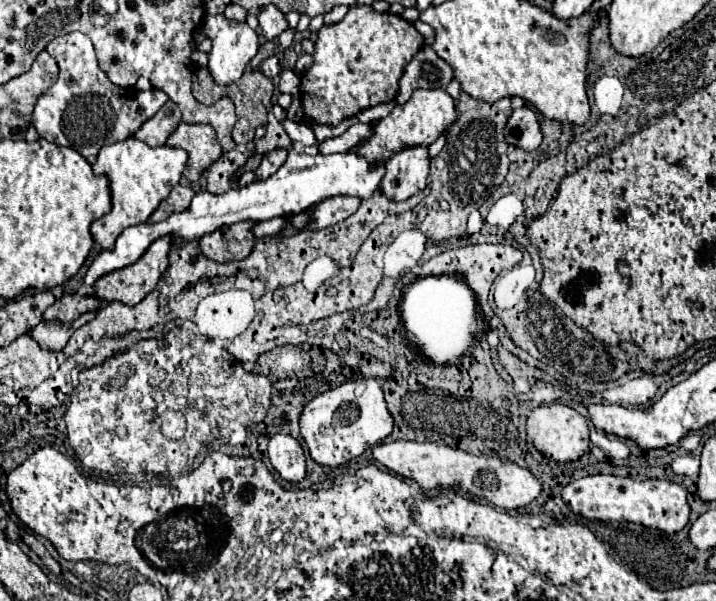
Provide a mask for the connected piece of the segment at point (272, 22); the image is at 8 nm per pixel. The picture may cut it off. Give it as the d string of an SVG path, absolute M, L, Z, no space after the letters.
M274 4L264 8L260 12L258 20L260 20L260 28L262 28L262 34L266 36L266 40L276 40L284 30L290 28L284 12L278 12L278 8Z

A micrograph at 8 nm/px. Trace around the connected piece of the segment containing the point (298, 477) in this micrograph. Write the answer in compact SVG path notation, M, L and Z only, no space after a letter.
M276 434L270 438L268 458L282 480L292 484L300 484L304 480L304 450L290 434Z

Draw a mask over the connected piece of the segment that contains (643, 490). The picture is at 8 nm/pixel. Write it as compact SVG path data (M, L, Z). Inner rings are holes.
M584 476L562 488L564 504L588 520L602 522L634 522L666 534L680 532L690 520L690 506L686 502L686 488L668 480L632 480L620 476Z

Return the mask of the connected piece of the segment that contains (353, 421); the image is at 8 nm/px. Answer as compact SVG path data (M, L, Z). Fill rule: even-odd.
M360 378L360 380L346 382L338 388L326 390L324 394L312 398L300 414L300 434L308 446L310 458L320 466L340 466L350 462L350 458L356 458L366 448L372 448L378 442L382 442L392 432L392 426L394 426L394 420L386 408L382 388L374 378Z

